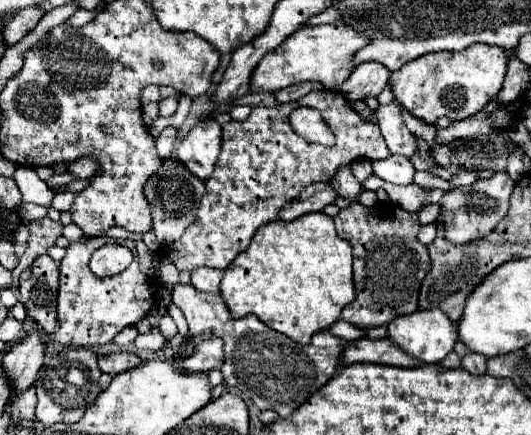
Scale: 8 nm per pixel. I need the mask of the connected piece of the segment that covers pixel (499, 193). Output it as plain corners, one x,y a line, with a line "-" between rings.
507,170
493,174
487,180
477,180
471,186
459,186
451,192
447,192
441,200
441,212
445,216
445,222
449,222
445,226
445,238
453,244
467,244
471,240
483,238
487,236
497,224
499,220
507,214
509,210
509,198
513,192
515,182
509,178

